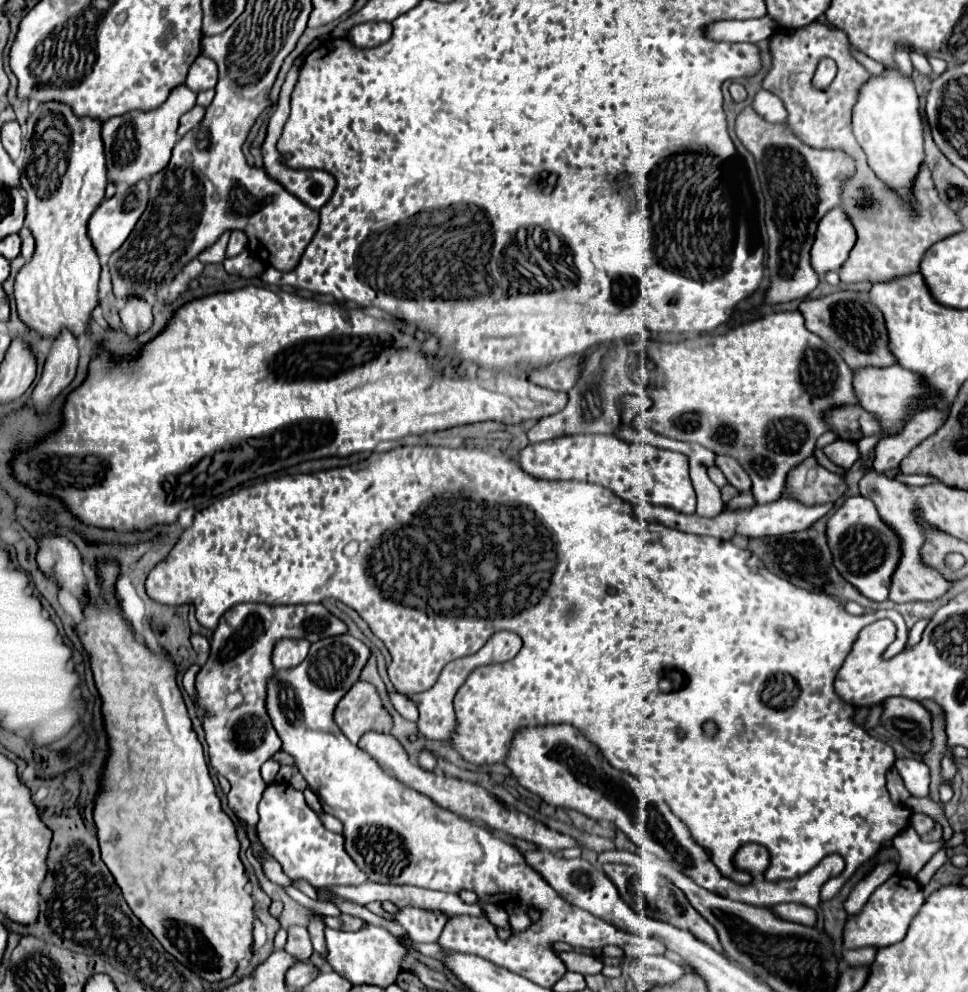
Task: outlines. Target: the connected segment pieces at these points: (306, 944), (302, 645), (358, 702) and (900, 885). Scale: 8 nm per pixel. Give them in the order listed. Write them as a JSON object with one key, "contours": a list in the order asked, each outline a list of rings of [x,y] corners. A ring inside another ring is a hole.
{"contours":[[[[290,928],[284,950],[289,954],[293,954],[293,956],[297,956],[299,960],[309,958],[313,954],[309,932],[301,930],[301,928]]],[[[279,640],[273,650],[273,666],[275,670],[287,670],[299,666],[307,652],[309,652],[307,640]]],[[[359,680],[335,708],[335,722],[341,732],[357,744],[365,732],[391,732],[393,718],[383,706],[377,688]]],[[[893,874],[869,896],[867,904],[859,914],[847,918],[843,928],[843,948],[845,950],[857,950],[865,946],[883,948],[893,942],[899,942],[905,936],[911,920],[917,916],[923,902],[925,902],[925,896],[917,880],[905,874]]]]}

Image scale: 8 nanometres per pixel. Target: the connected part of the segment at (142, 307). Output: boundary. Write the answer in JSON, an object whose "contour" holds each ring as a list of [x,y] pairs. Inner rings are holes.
{"contour":[[[141,296],[125,298],[125,304],[123,304],[119,316],[121,316],[121,322],[129,334],[137,334],[137,332],[147,330],[153,320],[151,304],[147,300],[143,300]]]}

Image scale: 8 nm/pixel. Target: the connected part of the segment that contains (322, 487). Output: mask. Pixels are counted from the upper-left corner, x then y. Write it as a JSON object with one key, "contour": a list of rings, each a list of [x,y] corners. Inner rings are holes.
{"contour":[[[397,446],[389,452],[373,452],[365,462],[357,466],[331,468],[315,474],[277,476],[241,488],[229,496],[216,498],[203,510],[195,512],[193,524],[183,530],[179,542],[173,546],[169,556],[149,572],[145,590],[151,600],[165,606],[193,604],[197,622],[209,630],[215,630],[221,616],[241,602],[277,606],[285,602],[313,604],[325,598],[335,598],[353,608],[369,624],[371,632],[383,640],[389,654],[393,656],[393,662],[389,666],[389,678],[401,694],[419,694],[429,690],[437,682],[441,666],[449,664],[455,658],[475,654],[495,632],[515,632],[523,640],[519,654],[503,664],[487,664],[475,668],[455,694],[453,704],[459,718],[459,726],[453,736],[453,744],[461,752],[461,756],[473,764],[503,762],[507,744],[515,730],[531,724],[569,722],[575,728],[581,728],[585,736],[601,748],[601,754],[609,760],[609,764],[637,777],[643,794],[641,800],[659,806],[661,796],[665,804],[671,806],[673,814],[683,824],[687,824],[695,842],[707,848],[713,864],[721,870],[721,874],[739,884],[749,884],[753,880],[749,872],[741,872],[731,864],[731,858],[737,848],[747,842],[765,846],[773,856],[765,872],[765,880],[769,882],[805,876],[827,854],[841,854],[847,864],[845,870],[837,878],[827,881],[821,889],[821,902],[827,902],[839,894],[843,884],[871,856],[875,856],[877,850],[883,848],[883,842],[889,842],[899,830],[903,830],[903,826],[909,824],[911,810],[907,806],[895,806],[885,786],[885,776],[895,762],[893,748],[859,728],[851,720],[853,706],[843,702],[833,690],[837,670],[845,662],[859,632],[867,624],[877,622],[881,618],[889,618],[897,626],[897,638],[885,650],[884,658],[891,658],[905,648],[909,628],[897,610],[875,610],[871,614],[851,616],[845,612],[843,600],[833,600],[833,596],[813,594],[795,588],[787,580],[781,580],[779,576],[767,572],[761,560],[757,560],[749,550],[741,550],[731,542],[717,540],[711,536],[695,536],[673,530],[663,524],[643,522],[635,516],[633,504],[621,500],[619,496],[613,496],[609,488],[591,482],[559,482],[533,478],[525,470],[521,470],[515,458],[495,456],[485,448]],[[351,540],[359,542],[359,552],[355,556],[345,556],[343,548]],[[777,676],[783,678],[783,684],[779,680],[779,692],[767,692],[765,704],[765,688]],[[705,720],[713,720],[719,726],[719,732],[713,738],[707,738],[703,734],[701,724]]]}

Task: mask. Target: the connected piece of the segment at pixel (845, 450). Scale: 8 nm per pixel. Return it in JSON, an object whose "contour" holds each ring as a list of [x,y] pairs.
{"contour":[[[835,440],[829,446],[825,446],[825,454],[833,464],[843,466],[843,468],[851,468],[859,458],[857,444],[855,442],[845,442],[845,440]]]}

